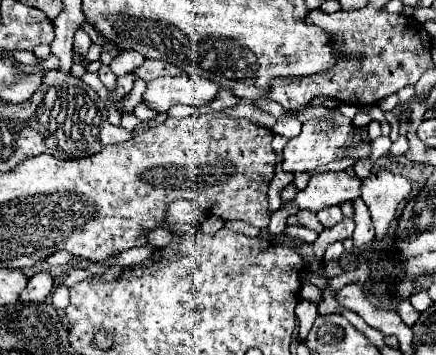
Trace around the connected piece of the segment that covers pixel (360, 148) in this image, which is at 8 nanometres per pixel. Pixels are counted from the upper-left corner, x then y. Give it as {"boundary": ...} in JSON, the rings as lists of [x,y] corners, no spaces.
{"boundary":[[[339,111],[333,113],[331,121],[329,119],[311,119],[303,123],[303,129],[297,137],[289,139],[289,143],[283,149],[283,171],[287,173],[303,173],[303,171],[313,171],[319,165],[327,165],[335,159],[341,157],[355,157],[355,159],[365,159],[369,155],[369,143],[365,143],[359,135],[359,129],[353,127],[351,119],[343,117]]]}

